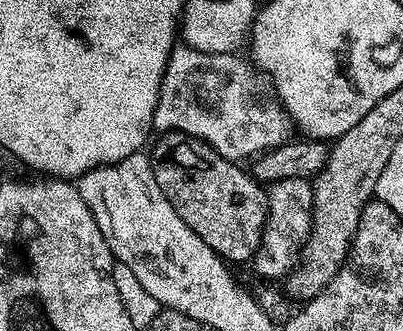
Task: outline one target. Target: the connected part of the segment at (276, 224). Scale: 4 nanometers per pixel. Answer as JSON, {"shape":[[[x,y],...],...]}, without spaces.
{"shape":[[[282,179],[270,184],[266,192],[267,223],[263,226],[263,240],[259,242],[253,266],[256,273],[264,275],[267,281],[279,281],[291,274],[300,258],[301,248],[306,244],[307,236],[311,234],[315,188],[306,179]]]}

